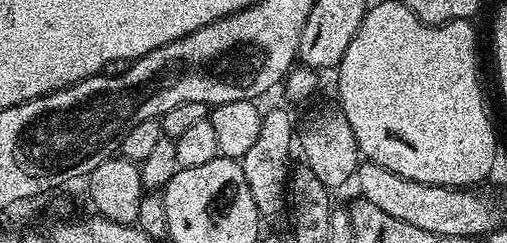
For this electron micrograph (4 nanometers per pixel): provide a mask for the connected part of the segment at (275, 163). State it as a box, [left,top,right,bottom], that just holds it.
[240,108,294,218]

